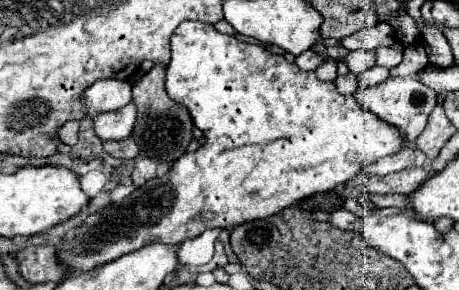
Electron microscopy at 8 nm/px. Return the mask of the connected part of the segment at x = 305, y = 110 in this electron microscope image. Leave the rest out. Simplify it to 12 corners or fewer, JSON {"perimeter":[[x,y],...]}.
{"perimeter":[[211,23],[167,93],[207,143],[93,229],[71,273],[345,185],[397,129]]}

